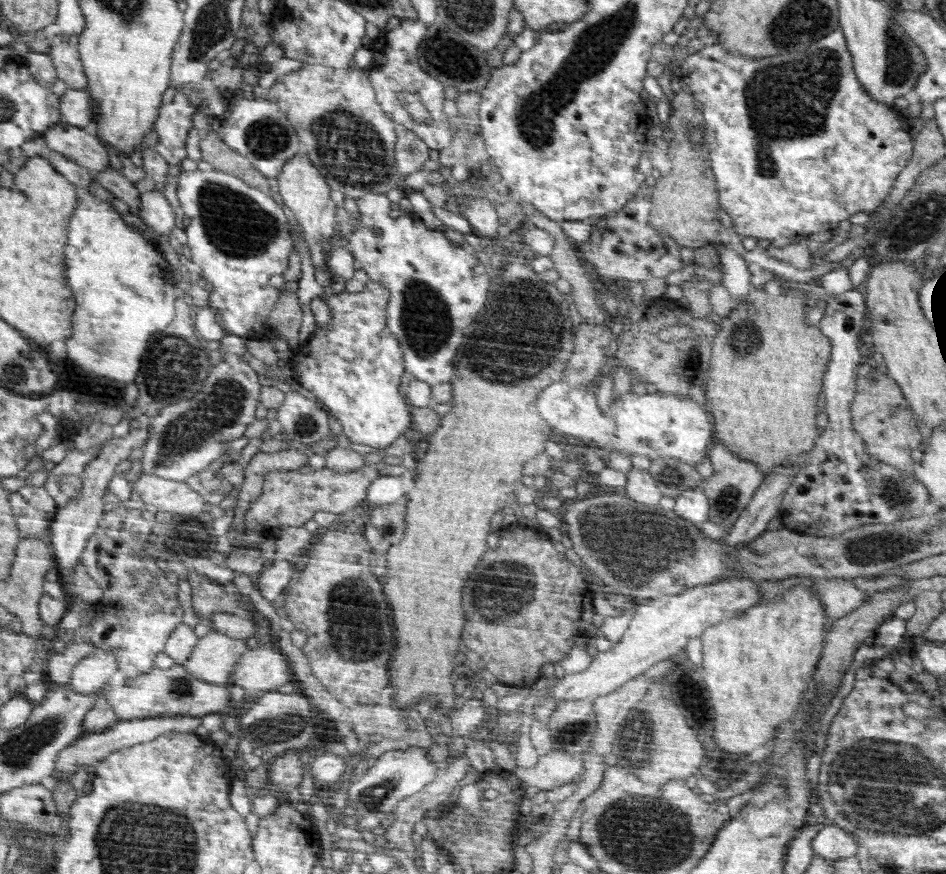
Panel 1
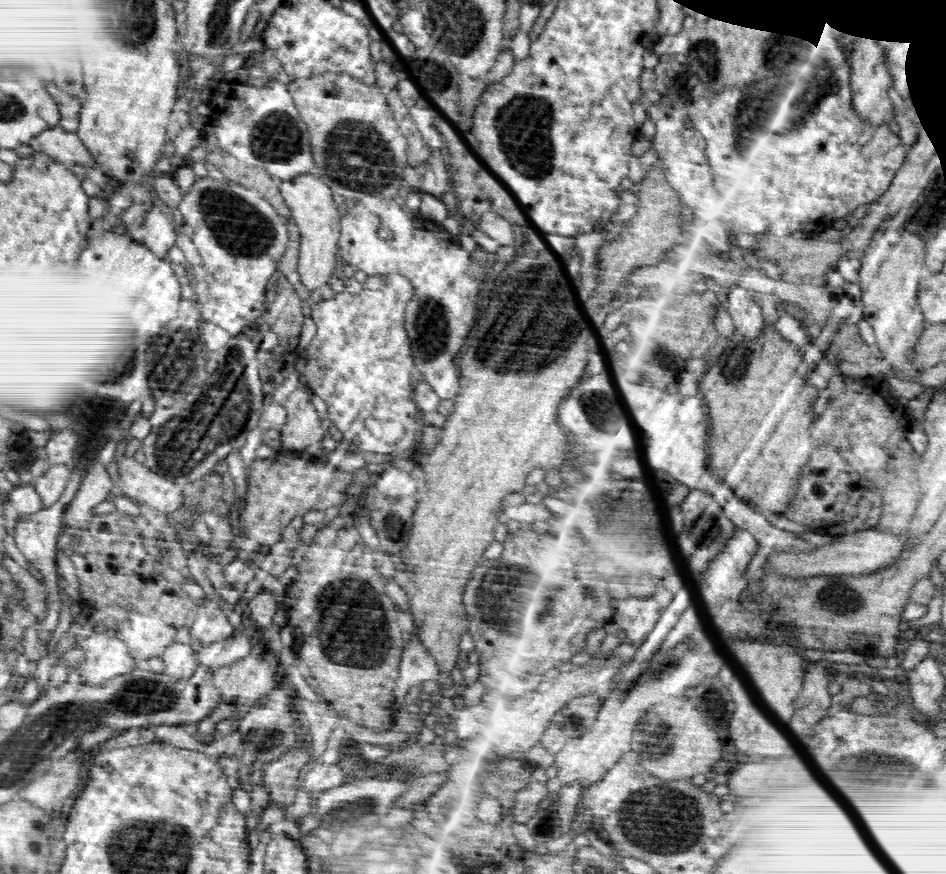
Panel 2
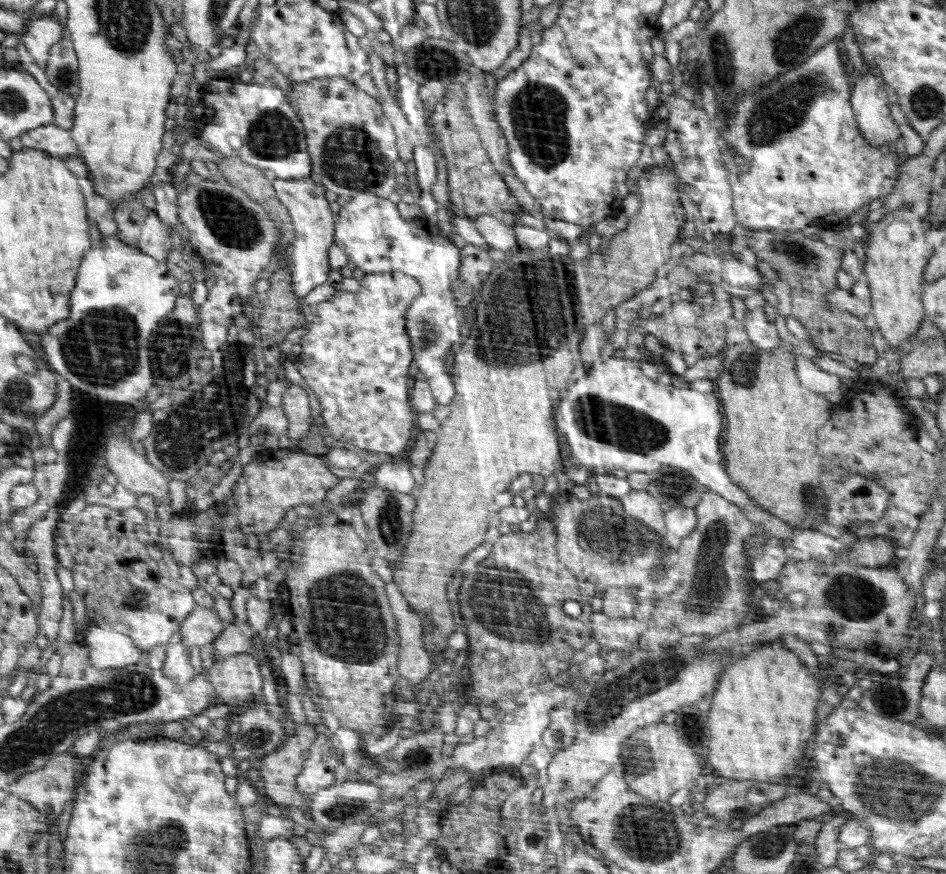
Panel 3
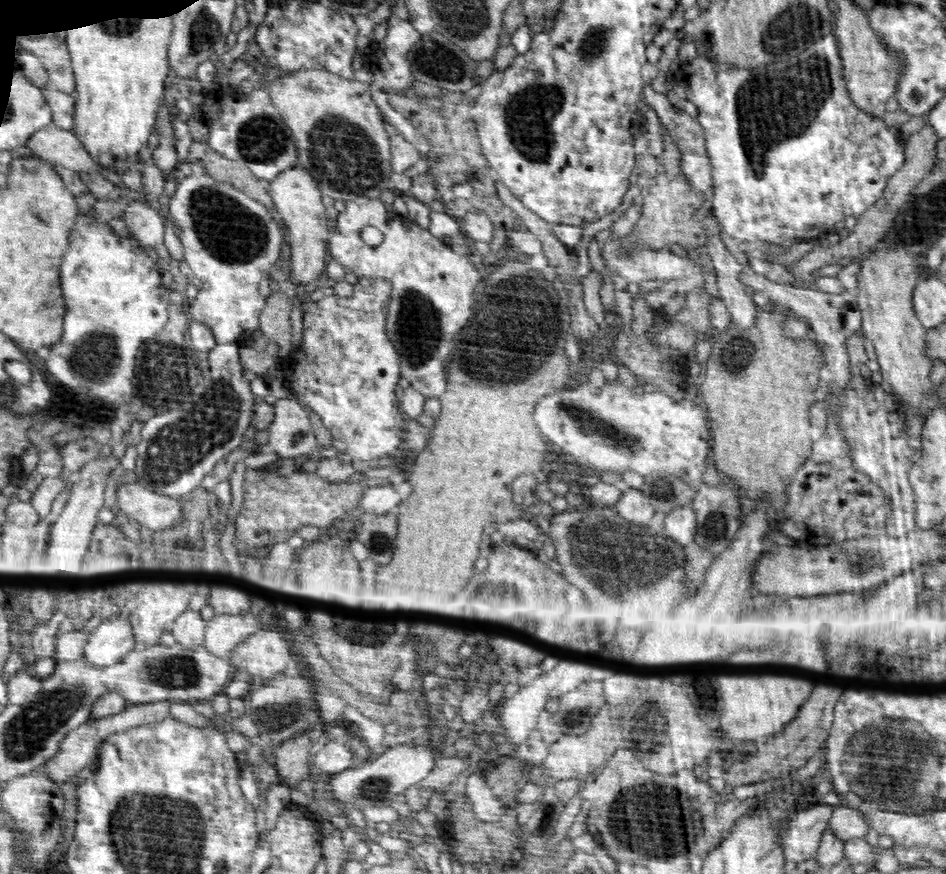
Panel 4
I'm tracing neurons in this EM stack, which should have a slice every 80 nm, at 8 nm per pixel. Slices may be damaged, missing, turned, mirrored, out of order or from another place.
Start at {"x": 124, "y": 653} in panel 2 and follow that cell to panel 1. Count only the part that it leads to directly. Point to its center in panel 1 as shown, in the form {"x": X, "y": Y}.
{"x": 93, "y": 673}

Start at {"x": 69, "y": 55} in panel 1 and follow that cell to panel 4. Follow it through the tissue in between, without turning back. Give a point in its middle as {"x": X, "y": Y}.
{"x": 55, "y": 53}

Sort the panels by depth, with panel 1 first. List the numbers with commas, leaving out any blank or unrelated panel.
1, 4, 2, 3

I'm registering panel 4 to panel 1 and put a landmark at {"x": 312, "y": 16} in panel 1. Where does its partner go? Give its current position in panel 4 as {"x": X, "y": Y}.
{"x": 305, "y": 18}

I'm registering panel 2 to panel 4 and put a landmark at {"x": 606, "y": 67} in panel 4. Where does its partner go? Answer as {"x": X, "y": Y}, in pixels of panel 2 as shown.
{"x": 601, "y": 75}

